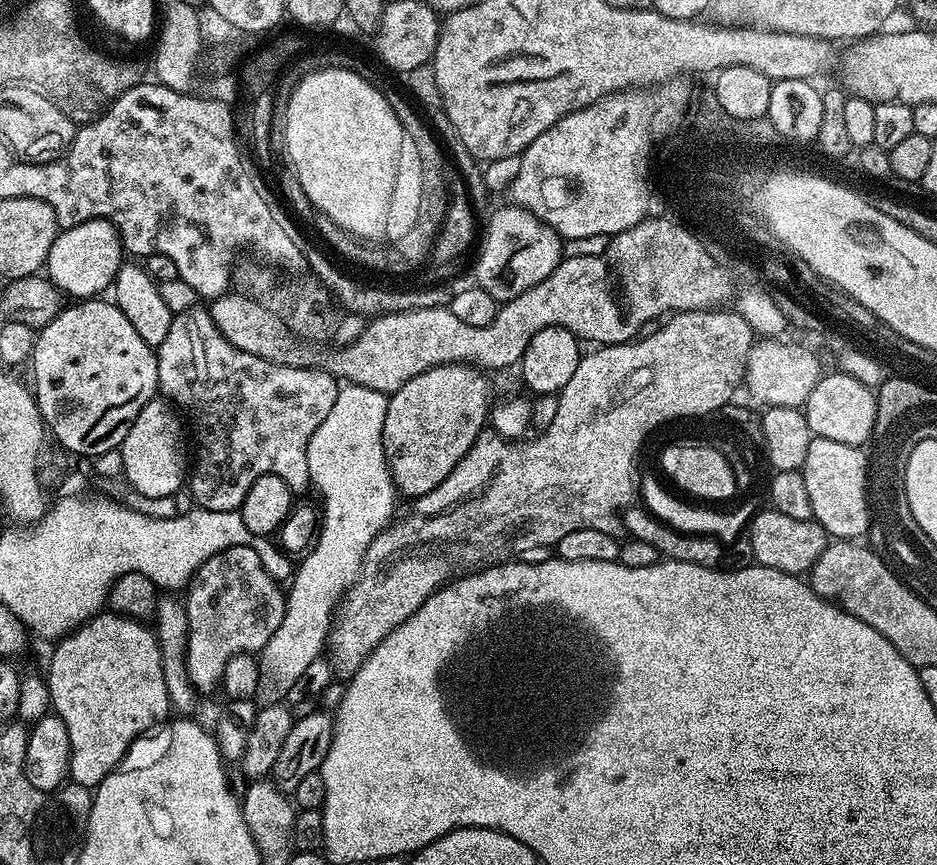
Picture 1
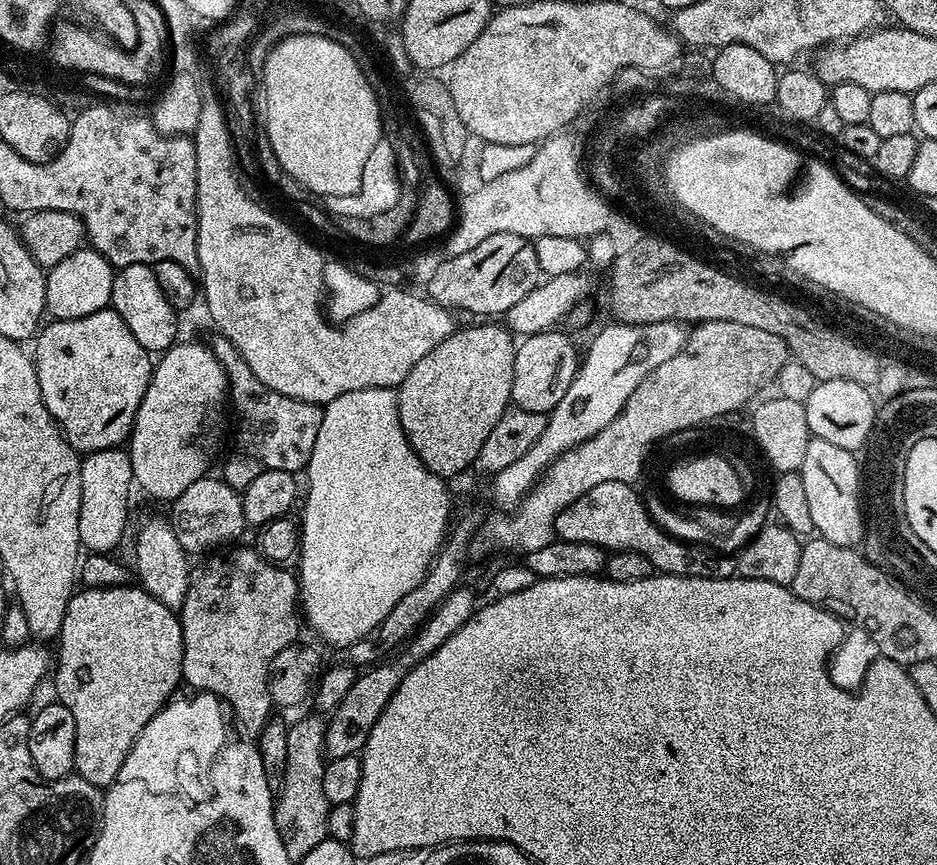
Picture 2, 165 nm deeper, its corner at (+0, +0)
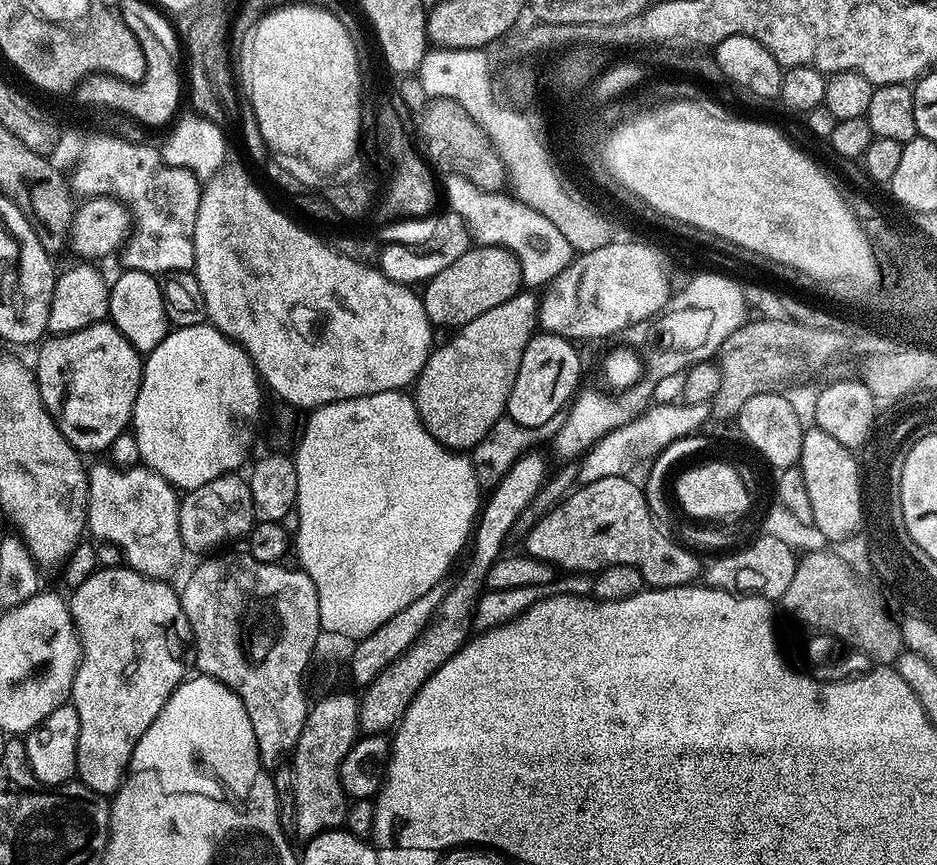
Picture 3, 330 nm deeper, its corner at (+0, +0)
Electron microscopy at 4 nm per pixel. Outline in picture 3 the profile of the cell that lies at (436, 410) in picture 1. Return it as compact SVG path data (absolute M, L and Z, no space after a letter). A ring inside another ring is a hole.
M532 290L517 292L514 298L502 302L502 306L494 306L494 310L486 310L486 314L478 314L478 318L461 325L448 344L439 345L429 355L414 382L414 399L420 421L439 444L453 450L472 450L505 415L514 378L518 378L518 366L522 366L522 354L538 332L540 300L536 295Z

